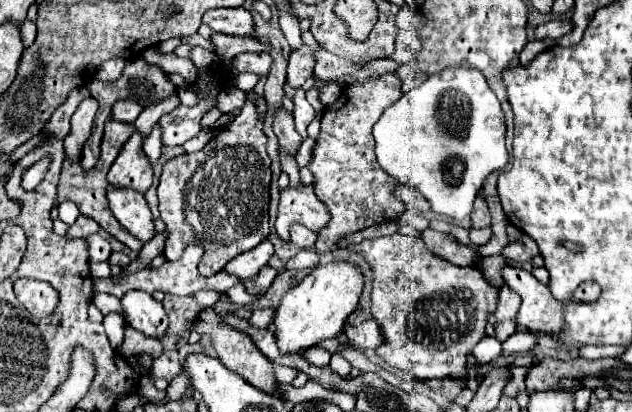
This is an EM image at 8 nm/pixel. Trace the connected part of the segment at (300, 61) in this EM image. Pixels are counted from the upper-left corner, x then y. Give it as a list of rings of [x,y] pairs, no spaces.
[[[307,44],[303,48],[293,50],[289,56],[289,68],[287,68],[287,84],[293,88],[301,88],[309,76],[313,76],[315,68],[315,56],[313,50],[309,50]]]

